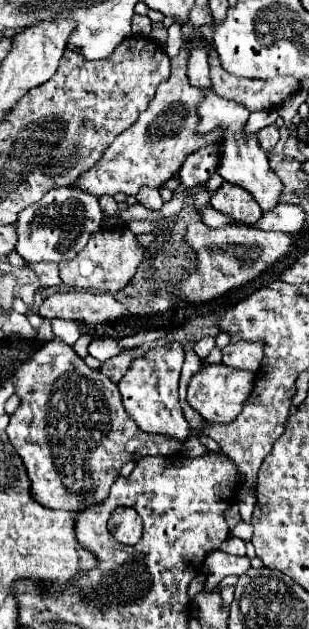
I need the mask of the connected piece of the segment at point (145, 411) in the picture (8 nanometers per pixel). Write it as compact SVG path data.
M166 342L164 346L156 346L146 354L132 360L126 374L122 376L118 388L122 394L122 402L132 420L150 434L166 434L178 440L186 440L190 426L180 408L178 396L178 380L184 362L184 348L180 342Z

